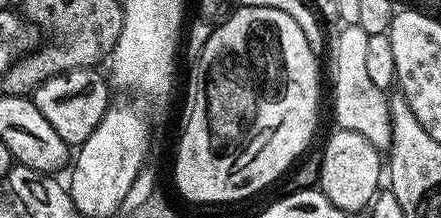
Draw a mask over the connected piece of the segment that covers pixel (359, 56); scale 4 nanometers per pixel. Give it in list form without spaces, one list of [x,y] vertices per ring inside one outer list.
[[[346,24],[340,29],[342,32],[337,37],[330,39],[327,44],[327,57],[329,56],[329,72],[327,68],[327,76],[333,79],[333,116],[337,119],[336,127],[340,130],[351,130],[355,134],[362,135],[363,138],[367,138],[367,142],[371,142],[371,146],[375,146],[379,150],[388,149],[391,142],[391,114],[389,113],[389,96],[386,89],[375,86],[375,82],[371,82],[371,77],[367,71],[367,42],[369,41],[369,35],[360,28],[357,24]]]

